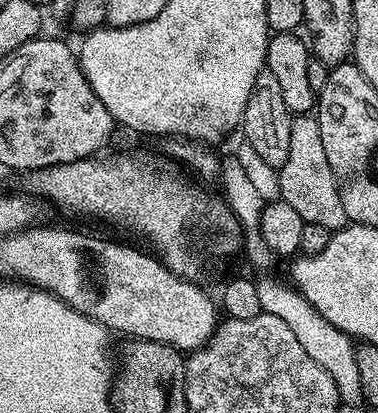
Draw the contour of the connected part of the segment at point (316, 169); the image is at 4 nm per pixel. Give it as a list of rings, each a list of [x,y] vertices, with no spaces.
[[[313,113],[295,114],[290,119],[292,137],[288,139],[288,160],[278,170],[278,189],[281,201],[292,204],[292,209],[308,224],[321,224],[330,231],[341,230],[348,219],[340,200],[338,185],[320,140],[320,124]]]

